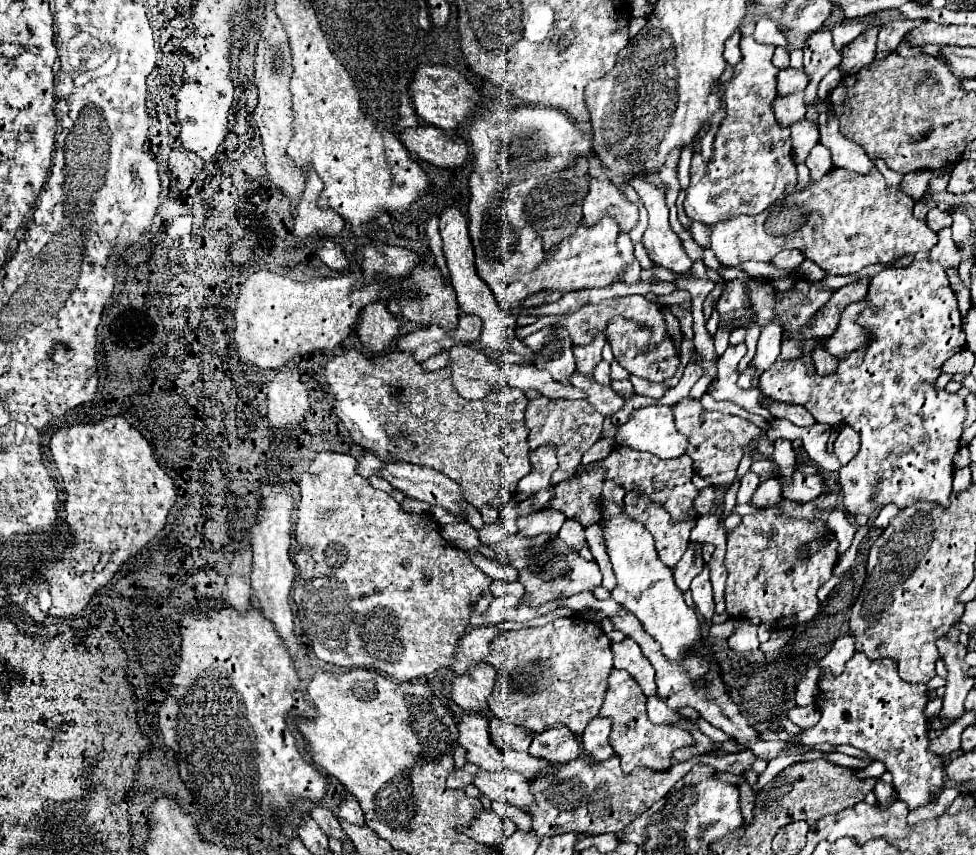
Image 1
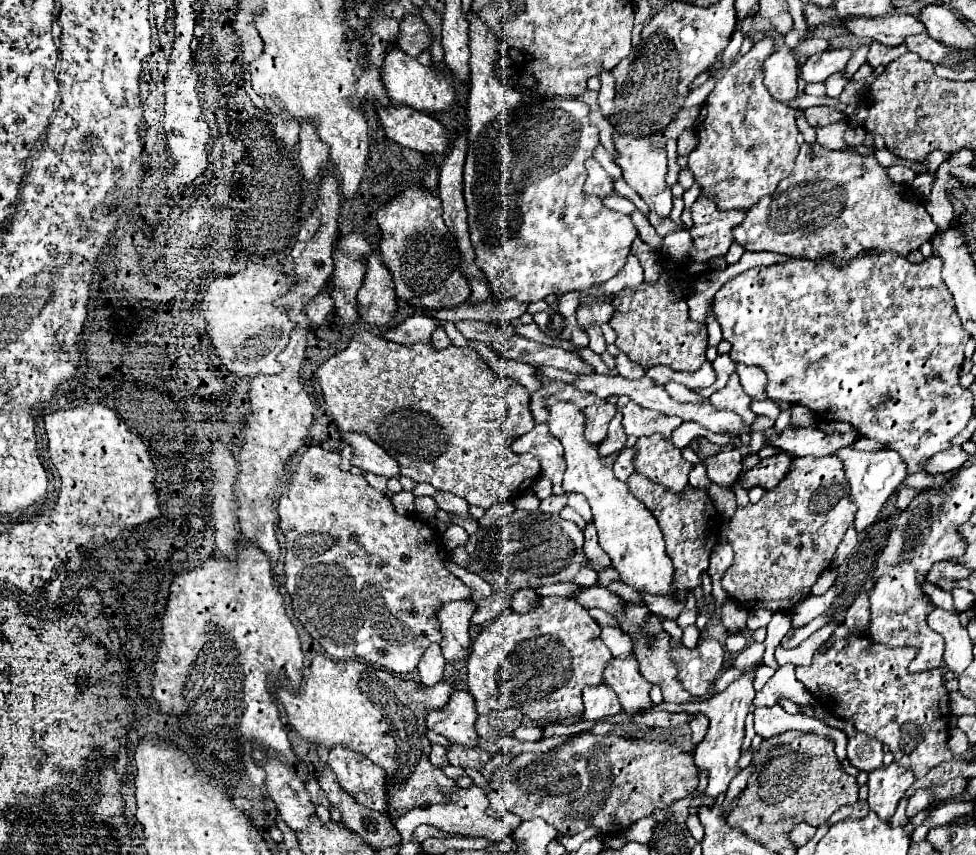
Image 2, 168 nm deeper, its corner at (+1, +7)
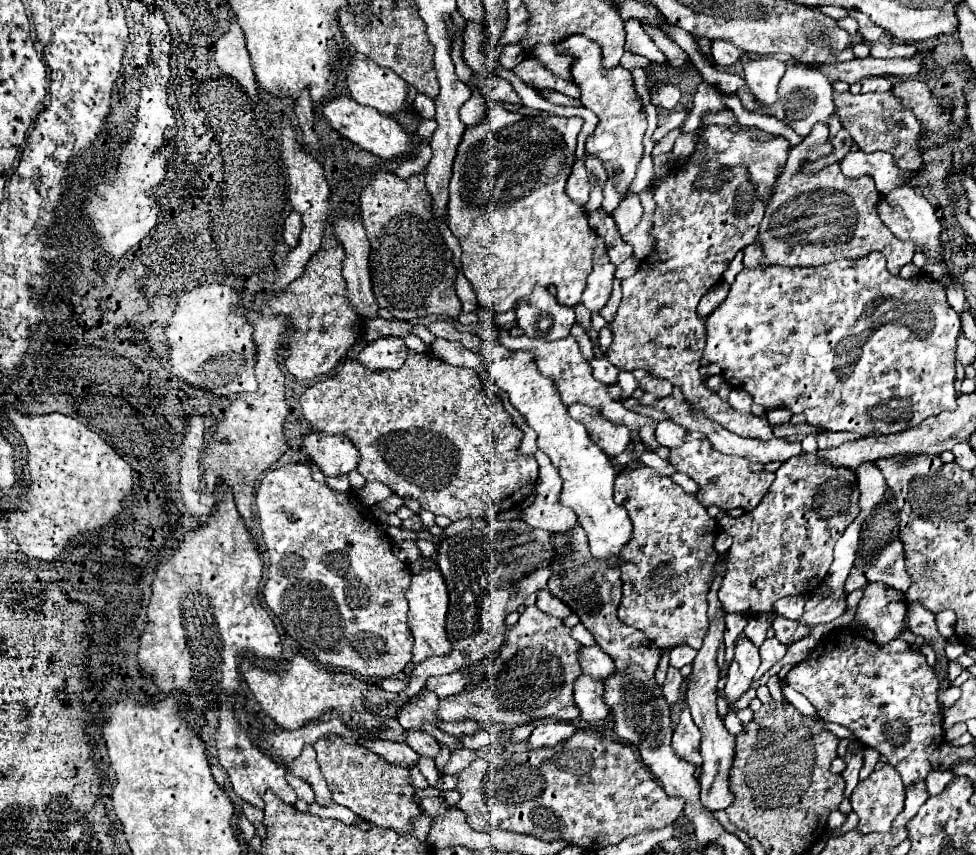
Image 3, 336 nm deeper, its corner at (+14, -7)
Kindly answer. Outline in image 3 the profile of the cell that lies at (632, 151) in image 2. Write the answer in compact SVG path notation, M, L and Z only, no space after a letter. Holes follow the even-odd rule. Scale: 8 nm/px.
M570 36L568 40L560 40L556 50L572 56L572 82L580 88L580 102L600 118L596 130L586 140L586 150L598 156L602 162L614 164L618 190L628 194L628 186L634 180L638 162L642 158L642 138L646 132L646 114L642 100L636 94L632 72L624 70L622 66L604 70L600 46L584 36Z

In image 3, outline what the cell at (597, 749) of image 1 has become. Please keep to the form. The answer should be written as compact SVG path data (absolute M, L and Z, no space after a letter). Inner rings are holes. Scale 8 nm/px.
M580 674L574 684L574 702L580 708L580 718L584 722L600 722L610 714L610 708L602 698L604 684Z

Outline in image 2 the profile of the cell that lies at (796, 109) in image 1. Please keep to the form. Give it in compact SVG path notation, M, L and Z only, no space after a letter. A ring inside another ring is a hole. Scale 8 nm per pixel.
M779 46L775 54L765 60L765 86L777 102L791 102L797 98L797 60L789 54L787 46Z

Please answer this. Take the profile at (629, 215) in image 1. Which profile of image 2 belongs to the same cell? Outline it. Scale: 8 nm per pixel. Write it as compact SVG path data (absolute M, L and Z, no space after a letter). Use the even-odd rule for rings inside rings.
M587 160L587 182L585 182L585 194L595 194L599 198L607 198L617 194L615 192L615 182L611 176L607 176L607 172L599 166L597 160Z

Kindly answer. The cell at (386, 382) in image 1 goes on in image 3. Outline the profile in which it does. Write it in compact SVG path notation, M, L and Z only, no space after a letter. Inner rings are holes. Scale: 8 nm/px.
M408 350L408 358L404 362L402 368L398 370L390 370L390 372L368 372L362 364L358 364L358 360L350 360L344 362L344 366L338 370L336 376L330 376L314 386L310 386L302 396L300 396L300 404L302 404L302 412L306 416L306 420L312 424L312 428L320 430L320 432L336 432L336 434L344 434L352 440L352 444L358 448L360 454L360 462L358 462L358 472L366 478L366 480L378 480L382 484L386 484L394 494L398 496L408 496L420 502L420 506L424 510L430 510L432 514L442 514L448 516L452 522L460 520L460 518L484 518L484 520L496 520L502 512L512 510L520 504L520 500L528 494L532 494L536 480L538 480L538 462L534 456L524 456L518 454L520 442L524 438L524 434L520 432L520 428L514 424L512 416L504 410L504 406L492 398L488 398L480 386L480 380L476 376L474 370L468 368L458 368L452 364L442 362L440 358L436 358L430 352L418 354L414 350Z

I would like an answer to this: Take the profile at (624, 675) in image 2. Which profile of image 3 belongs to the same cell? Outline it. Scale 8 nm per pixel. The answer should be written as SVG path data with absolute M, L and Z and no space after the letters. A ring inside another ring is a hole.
M582 646L580 648L580 668L584 674L604 682L612 672L612 658L600 650L600 646Z

